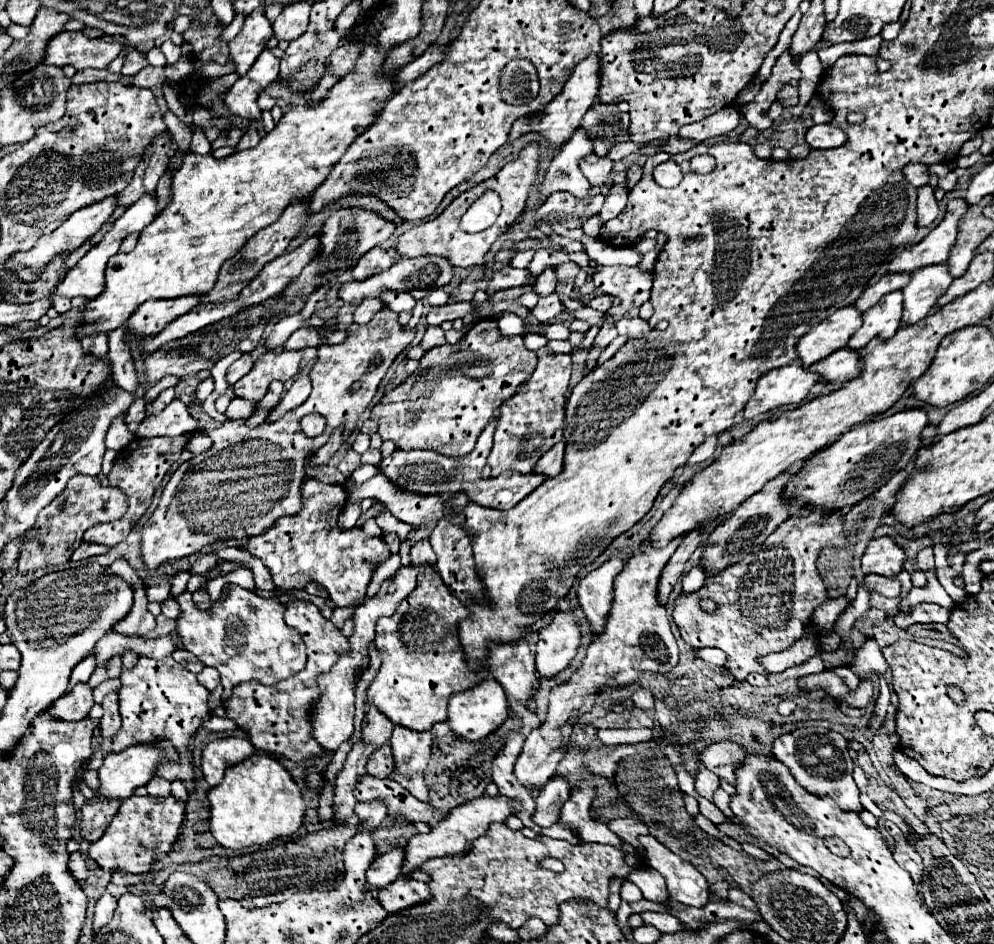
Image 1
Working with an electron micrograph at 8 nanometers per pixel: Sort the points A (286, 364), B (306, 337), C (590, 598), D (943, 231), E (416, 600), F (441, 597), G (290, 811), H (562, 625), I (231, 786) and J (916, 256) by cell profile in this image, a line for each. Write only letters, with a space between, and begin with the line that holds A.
A
B
C
D J
E F
G I
H

